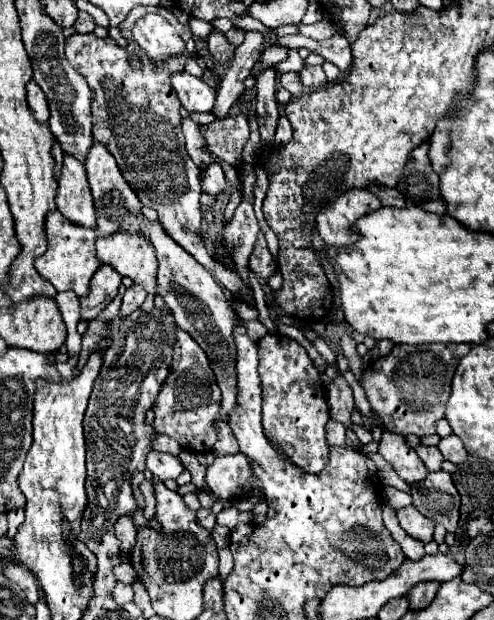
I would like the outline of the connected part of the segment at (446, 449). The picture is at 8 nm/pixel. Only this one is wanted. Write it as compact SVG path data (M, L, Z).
M455 434L441 438L441 442L439 442L439 450L443 452L445 460L451 460L451 462L455 462L455 464L465 462L467 456L469 456L469 452L465 450L463 442L461 442Z

